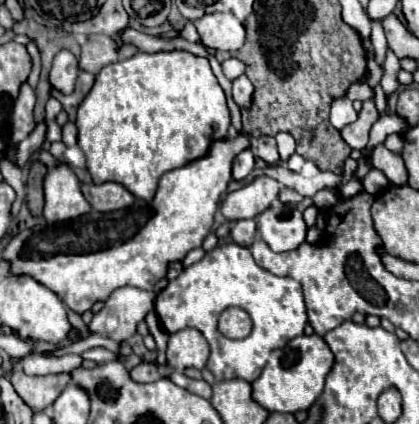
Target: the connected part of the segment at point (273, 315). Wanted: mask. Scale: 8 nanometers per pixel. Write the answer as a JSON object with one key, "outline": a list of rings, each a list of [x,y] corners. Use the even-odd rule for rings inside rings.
{"outline":[[[234,242],[216,246],[206,252],[200,262],[184,268],[178,278],[170,280],[156,298],[156,314],[164,330],[172,332],[190,326],[204,334],[210,344],[206,368],[216,380],[242,378],[246,382],[254,382],[260,376],[272,350],[282,348],[288,340],[304,334],[304,326],[308,324],[300,284],[292,278],[274,276],[260,268],[252,258],[250,248]],[[230,306],[244,308],[254,322],[250,336],[244,340],[226,338],[218,330],[218,316]]]}

